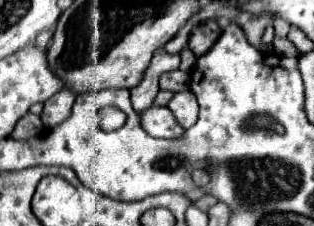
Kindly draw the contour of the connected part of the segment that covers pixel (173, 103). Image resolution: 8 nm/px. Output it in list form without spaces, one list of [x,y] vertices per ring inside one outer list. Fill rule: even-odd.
[[[190,90],[174,94],[172,100],[170,100],[170,110],[172,110],[176,122],[184,130],[194,126],[196,120],[198,120],[198,102],[196,102],[196,96]]]

